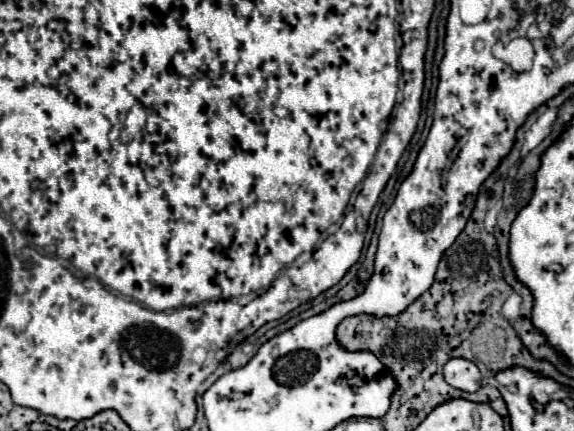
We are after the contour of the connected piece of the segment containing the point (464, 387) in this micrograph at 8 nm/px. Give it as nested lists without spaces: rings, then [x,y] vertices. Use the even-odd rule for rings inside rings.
[[[449,359],[443,369],[445,381],[461,391],[477,391],[477,379],[481,379],[479,369],[465,359]]]

